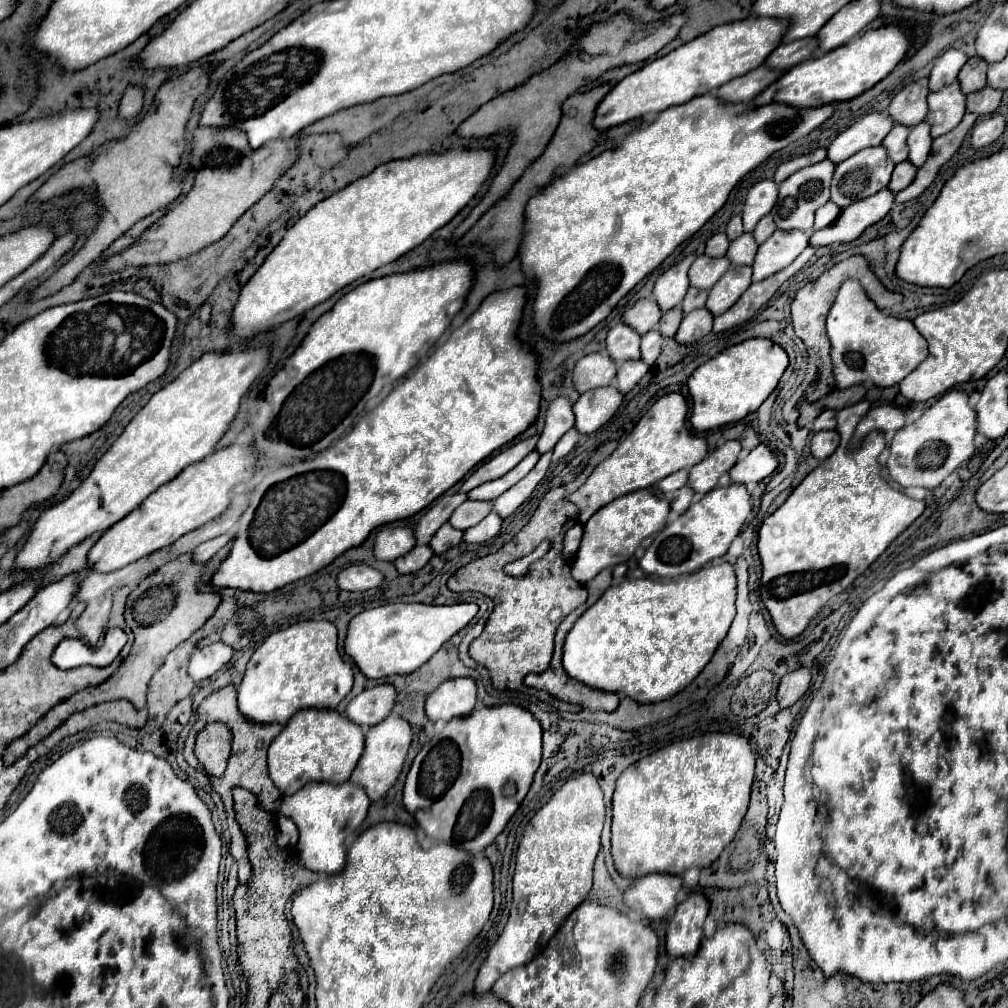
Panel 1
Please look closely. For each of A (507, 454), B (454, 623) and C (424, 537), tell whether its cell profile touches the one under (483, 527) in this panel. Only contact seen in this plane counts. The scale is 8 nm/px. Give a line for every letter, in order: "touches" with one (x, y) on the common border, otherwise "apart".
A: apart
B: apart
C: apart

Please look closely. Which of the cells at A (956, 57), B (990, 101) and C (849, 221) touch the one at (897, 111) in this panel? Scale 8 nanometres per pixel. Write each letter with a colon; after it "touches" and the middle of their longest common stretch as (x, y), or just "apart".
A: touches (928, 85)
B: apart
C: apart

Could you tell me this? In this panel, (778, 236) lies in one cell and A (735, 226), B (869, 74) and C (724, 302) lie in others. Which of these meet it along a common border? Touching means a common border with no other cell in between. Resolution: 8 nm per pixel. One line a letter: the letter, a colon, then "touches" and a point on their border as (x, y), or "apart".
A: apart
B: apart
C: touches (752, 274)

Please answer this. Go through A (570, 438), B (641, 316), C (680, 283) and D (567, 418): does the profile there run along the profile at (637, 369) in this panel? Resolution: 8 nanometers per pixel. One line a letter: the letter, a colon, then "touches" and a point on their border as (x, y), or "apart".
A: apart
B: apart
C: apart
D: apart

